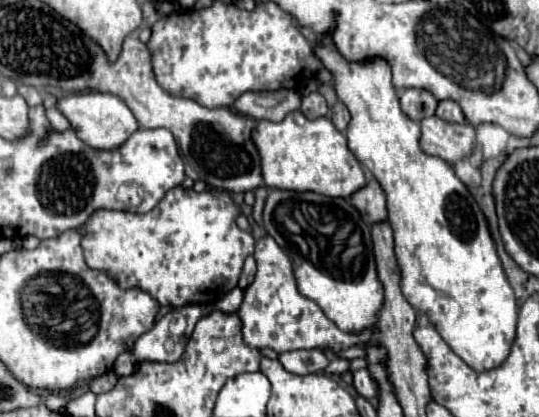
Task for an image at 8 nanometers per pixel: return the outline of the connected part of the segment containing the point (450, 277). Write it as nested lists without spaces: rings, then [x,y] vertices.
[[[317,40],[313,44],[317,60],[333,74],[333,86],[339,100],[351,112],[347,126],[347,144],[355,158],[377,178],[387,194],[389,224],[395,234],[395,254],[401,268],[401,286],[405,298],[417,310],[431,312],[429,318],[451,346],[451,350],[473,370],[483,372],[499,366],[511,348],[515,338],[517,304],[513,288],[509,286],[501,260],[495,252],[485,216],[477,206],[473,194],[457,178],[455,170],[441,158],[425,154],[419,146],[421,128],[419,122],[411,120],[399,104],[397,90],[391,84],[391,66],[387,60],[375,56],[371,60],[347,60],[333,42]]]

